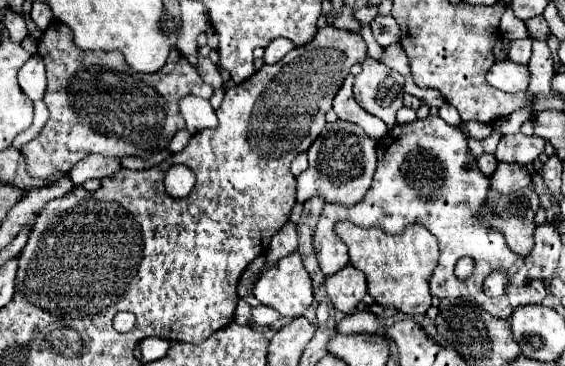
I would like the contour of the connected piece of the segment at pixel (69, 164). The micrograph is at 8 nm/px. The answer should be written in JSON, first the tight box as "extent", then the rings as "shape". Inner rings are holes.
{"extent":[22,21,214,177],"shape":[[[54,21],[50,29],[46,29],[38,41],[38,55],[44,59],[46,65],[46,77],[48,87],[44,95],[44,103],[48,105],[50,119],[44,125],[42,133],[32,139],[30,143],[22,145],[22,155],[28,163],[28,173],[32,177],[50,177],[54,173],[66,175],[84,155],[100,153],[106,157],[142,157],[148,159],[158,151],[168,149],[170,139],[184,129],[184,119],[178,111],[178,101],[184,95],[198,95],[204,99],[210,99],[214,89],[202,81],[196,67],[188,63],[188,59],[174,51],[170,53],[170,61],[166,61],[164,69],[154,75],[140,75],[134,73],[118,57],[118,53],[86,53],[78,49],[72,43],[72,33],[66,29],[66,25],[60,25],[60,21]]]}

